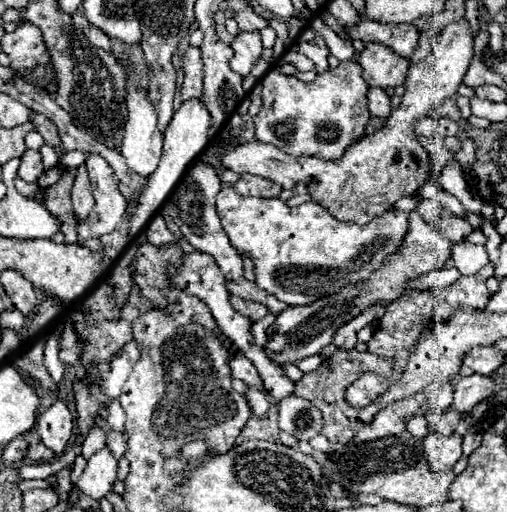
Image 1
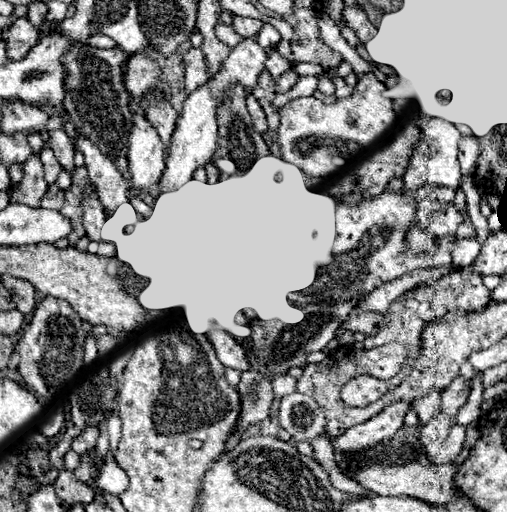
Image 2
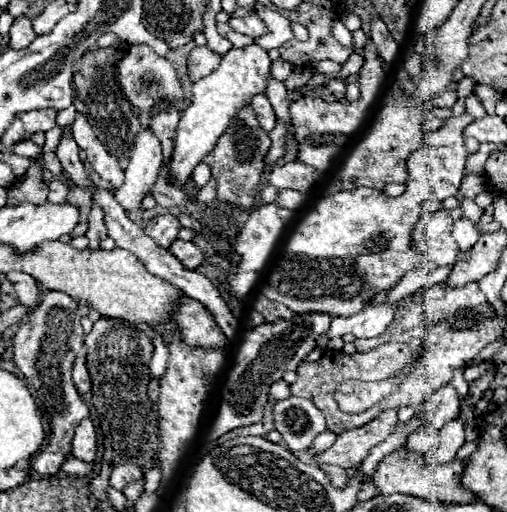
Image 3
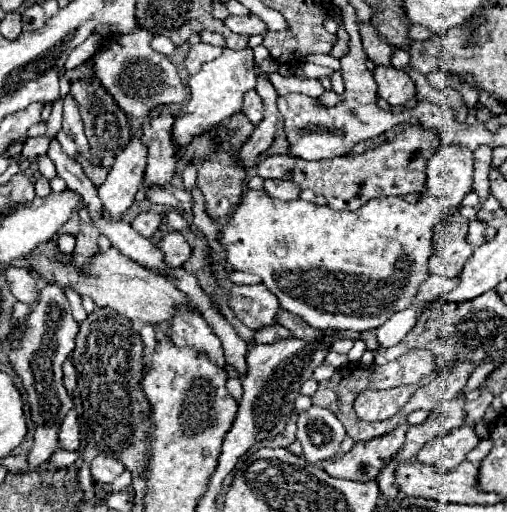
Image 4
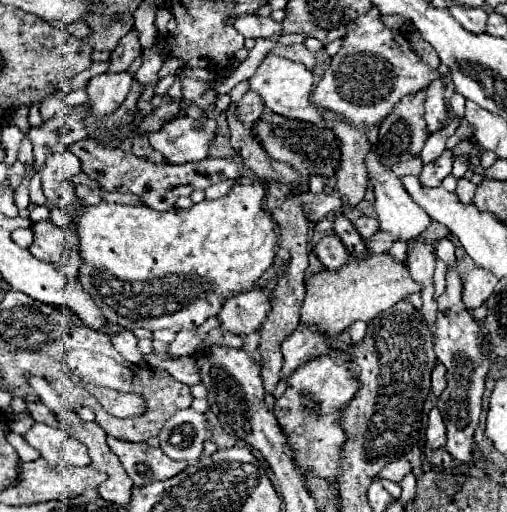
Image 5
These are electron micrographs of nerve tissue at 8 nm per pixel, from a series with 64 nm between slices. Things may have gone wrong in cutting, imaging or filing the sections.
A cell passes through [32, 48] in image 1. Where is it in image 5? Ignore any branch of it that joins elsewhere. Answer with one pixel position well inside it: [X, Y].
[496, 25]

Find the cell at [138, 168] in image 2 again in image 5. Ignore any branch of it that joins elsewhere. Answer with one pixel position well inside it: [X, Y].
[400, 217]

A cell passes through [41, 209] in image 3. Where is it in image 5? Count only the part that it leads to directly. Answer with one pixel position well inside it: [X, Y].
[492, 245]

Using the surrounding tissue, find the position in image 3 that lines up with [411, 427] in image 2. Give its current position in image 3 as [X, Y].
[406, 429]

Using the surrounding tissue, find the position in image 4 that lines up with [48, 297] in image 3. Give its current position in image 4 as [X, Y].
[41, 294]

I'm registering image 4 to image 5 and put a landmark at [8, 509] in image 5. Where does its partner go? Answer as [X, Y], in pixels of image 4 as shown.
[498, 509]

